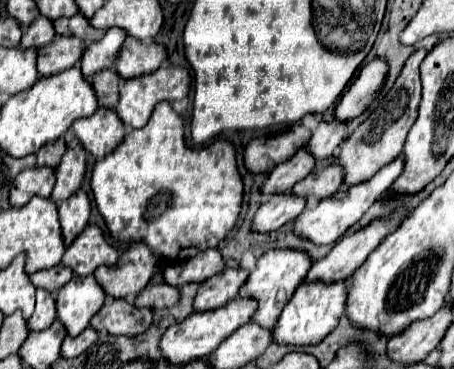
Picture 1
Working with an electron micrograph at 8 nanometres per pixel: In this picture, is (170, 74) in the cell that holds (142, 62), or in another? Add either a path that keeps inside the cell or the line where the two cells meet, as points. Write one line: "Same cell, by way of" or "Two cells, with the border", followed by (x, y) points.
Two cells, with the border (121, 81), (133, 79), (133, 77), (148, 75), (149, 73), (153, 73), (153, 71), (160, 69), (162, 66), (164, 66), (164, 64), (167, 63)

